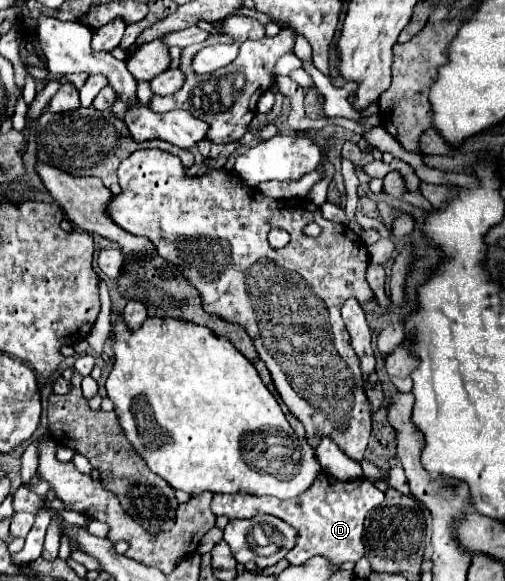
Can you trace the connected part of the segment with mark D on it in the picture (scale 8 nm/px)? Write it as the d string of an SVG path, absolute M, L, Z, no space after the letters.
M320 472L320 478L312 482L312 486L292 500L278 500L272 496L250 496L250 494L214 494L212 512L216 516L228 518L252 518L256 514L272 514L288 522L294 530L298 530L296 546L286 554L290 564L302 564L316 554L326 556L332 564L356 562L364 556L362 544L362 526L366 514L384 502L384 492L380 492L370 480L358 478L352 482L338 480L336 476L328 476Z

